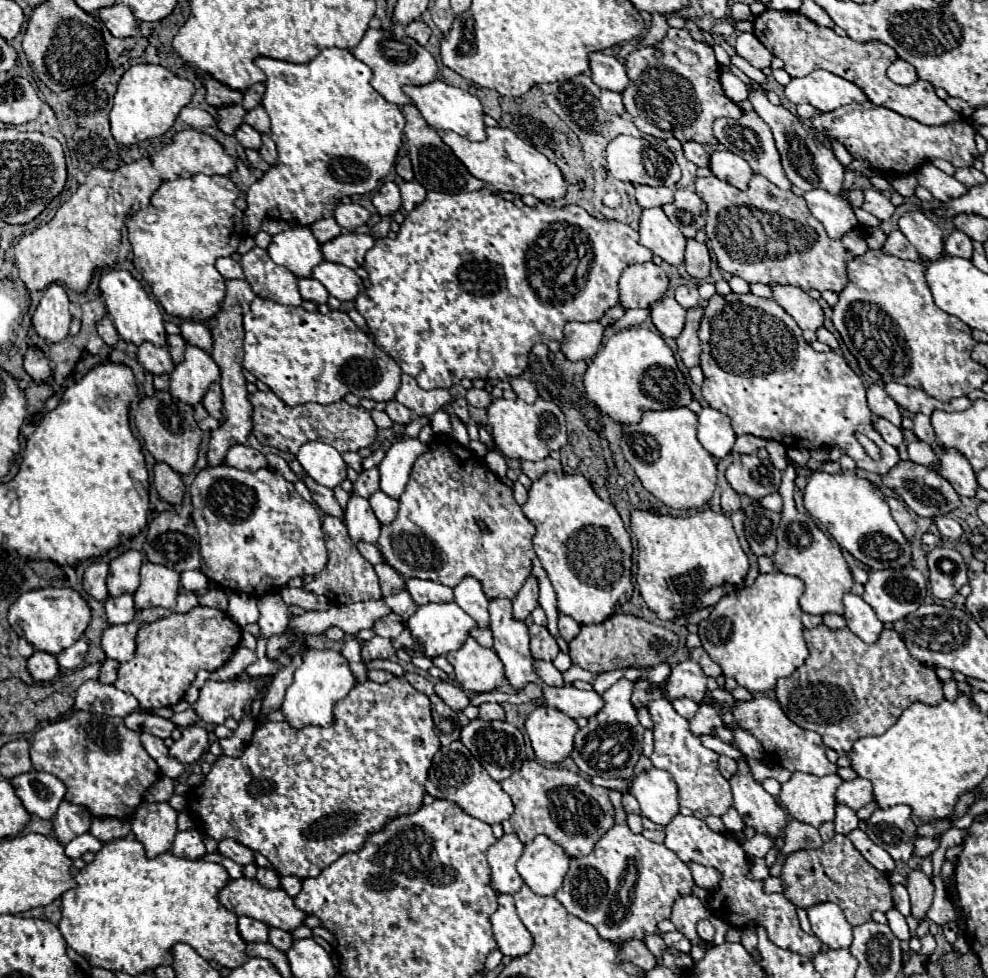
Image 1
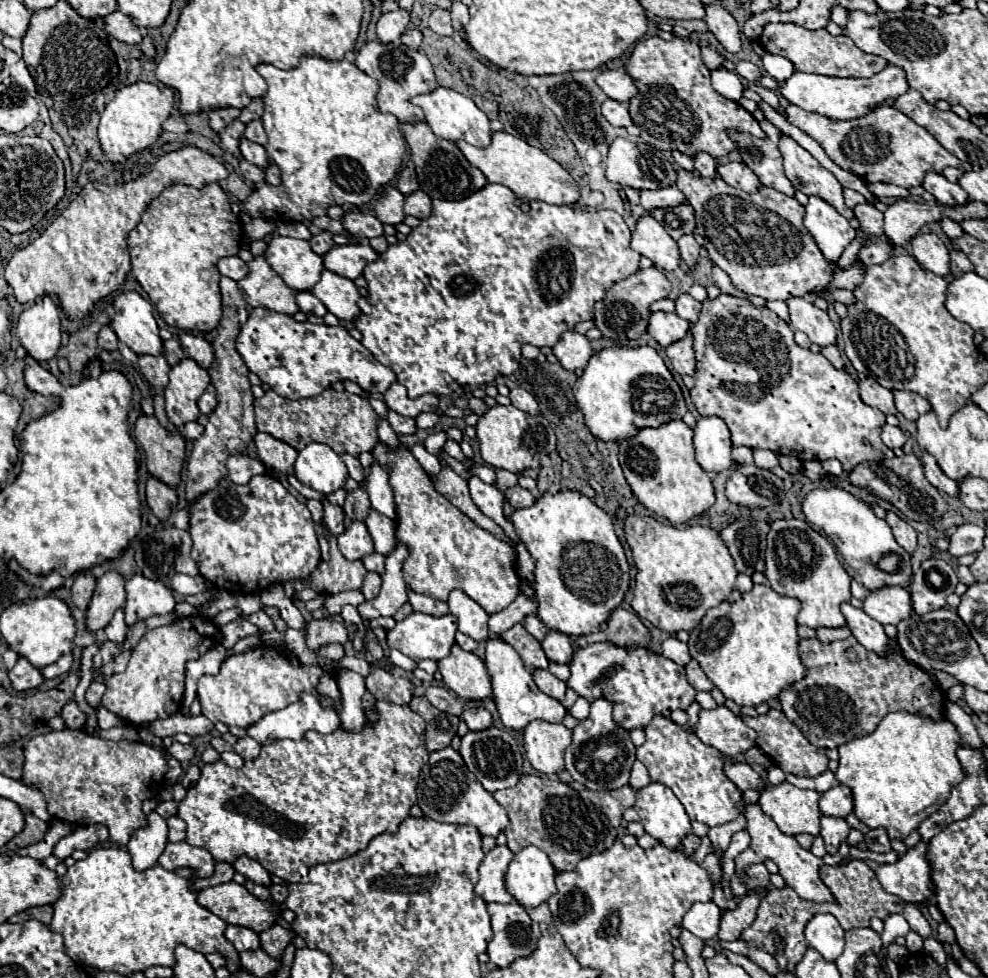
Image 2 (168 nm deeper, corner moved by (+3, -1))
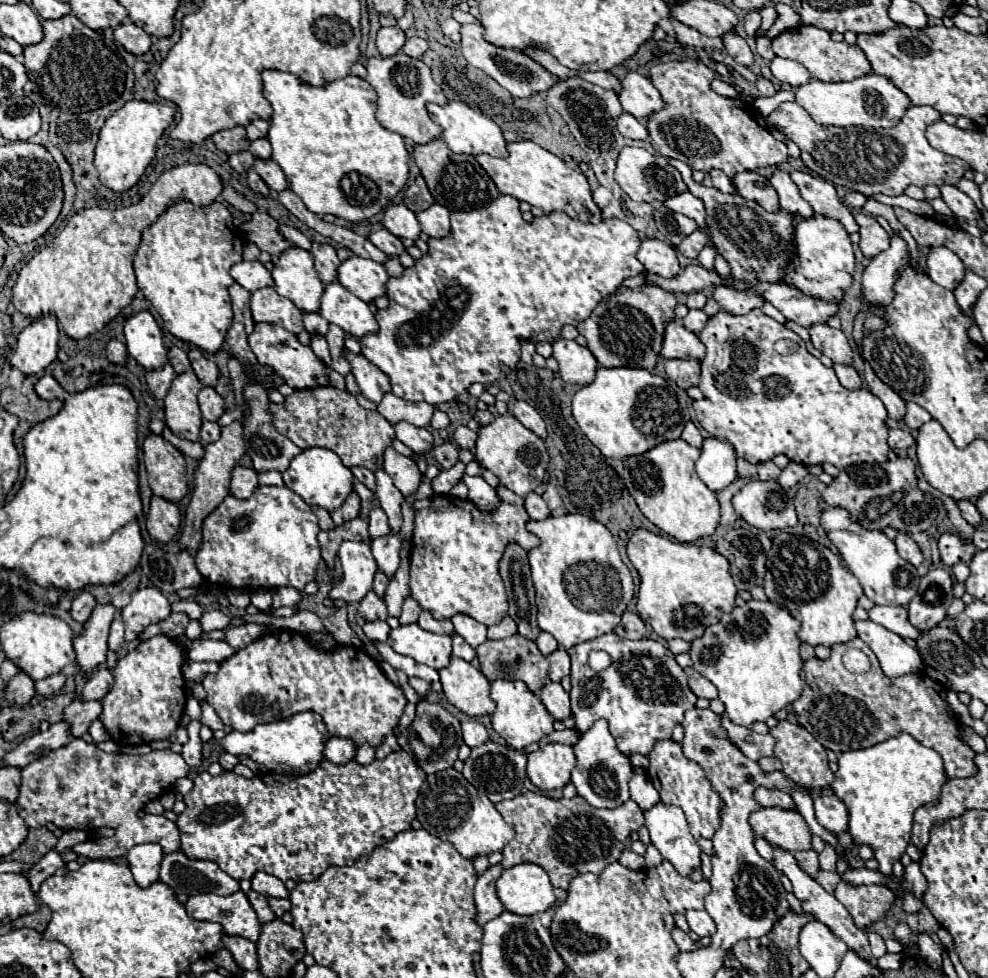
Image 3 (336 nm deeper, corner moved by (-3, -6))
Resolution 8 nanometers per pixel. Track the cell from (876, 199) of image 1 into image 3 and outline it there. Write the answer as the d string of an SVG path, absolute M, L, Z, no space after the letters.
M858 212L854 218L860 226L860 250L866 258L874 258L890 246L890 234L876 222L874 216Z

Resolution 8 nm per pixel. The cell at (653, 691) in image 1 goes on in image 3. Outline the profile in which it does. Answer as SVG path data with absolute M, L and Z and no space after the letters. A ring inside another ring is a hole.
M610 632L572 646L566 652L572 660L570 704L576 730L584 734L596 720L606 720L610 734L616 740L616 748L624 756L648 756L656 742L672 736L672 728L682 722L684 712L698 700L692 696L686 674L676 664L674 654L656 640L628 640ZM592 650L606 652L612 658L612 664L602 672L592 670L588 664L588 654Z

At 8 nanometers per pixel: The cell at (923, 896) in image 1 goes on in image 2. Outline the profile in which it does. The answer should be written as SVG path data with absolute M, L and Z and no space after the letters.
M906 903L906 907L904 907L904 919L910 923L912 931L916 931L922 937L930 937L930 925L928 925L928 921L926 921L926 917L920 911L918 905Z

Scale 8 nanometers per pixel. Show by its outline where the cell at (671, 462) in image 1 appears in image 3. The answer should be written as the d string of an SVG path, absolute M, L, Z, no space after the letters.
M678 438L658 444L644 456L632 456L624 460L622 482L628 488L630 496L636 500L642 514L660 532L684 544L712 536L720 522L720 506L716 494L698 478L694 470L698 456L698 448L692 448L688 442Z

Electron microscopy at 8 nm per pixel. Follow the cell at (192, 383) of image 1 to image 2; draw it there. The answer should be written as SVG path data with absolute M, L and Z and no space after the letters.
M186 357L170 369L170 383L164 389L166 415L176 425L182 427L188 421L196 421L200 409L196 405L198 397L210 383L210 375L194 359Z

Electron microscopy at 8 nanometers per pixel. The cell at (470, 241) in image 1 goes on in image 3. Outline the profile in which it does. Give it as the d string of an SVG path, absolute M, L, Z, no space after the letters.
M500 196L498 200L494 200L490 206L482 208L482 210L472 210L472 212L452 212L452 232L446 238L430 238L428 240L428 248L430 252L424 254L420 260L416 260L416 264L412 268L406 268L404 274L400 278L390 278L388 280L388 298L390 298L390 306L386 310L378 310L376 320L380 324L380 330L372 336L364 336L360 340L362 344L362 356L366 356L374 366L378 366L392 384L392 394L402 398L402 400L410 400L410 402L428 402L432 406L438 406L442 402L450 402L456 400L462 392L466 392L466 388L474 382L480 384L490 384L494 380L504 378L508 372L512 372L520 360L520 342L522 340L530 340L530 342L552 342L558 340L560 336L560 328L564 324L572 324L576 326L580 320L586 320L592 312L592 308L596 308L596 304L604 298L610 296L624 278L636 276L640 272L644 272L644 266L638 262L636 252L638 252L638 232L618 220L618 218L610 218L610 220L602 220L598 226L596 224L588 224L588 222L578 222L572 220L568 214L562 212L554 212L550 216L542 216L542 218L534 218L532 224L526 224L522 220L522 214L518 210L518 200L512 196Z

